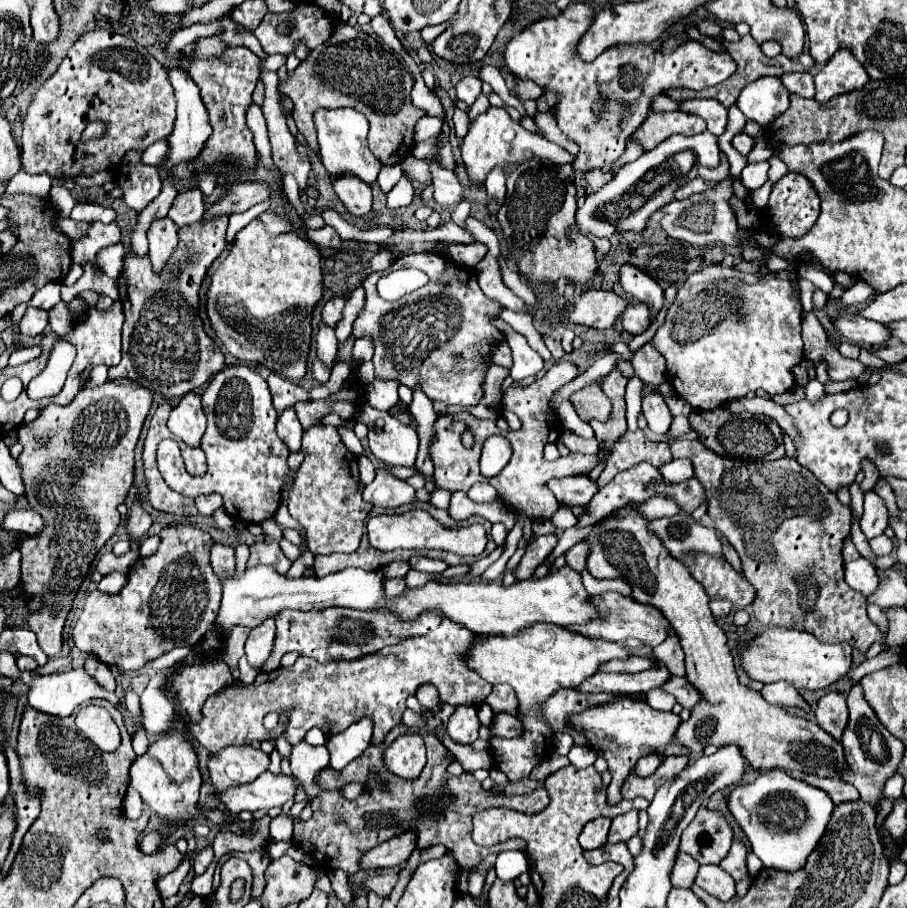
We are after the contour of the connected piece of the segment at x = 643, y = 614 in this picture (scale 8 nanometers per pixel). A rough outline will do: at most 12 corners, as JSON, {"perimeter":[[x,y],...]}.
{"perimeter":[[620,593],[594,595],[598,617],[568,625],[590,639],[656,647],[668,621]]}

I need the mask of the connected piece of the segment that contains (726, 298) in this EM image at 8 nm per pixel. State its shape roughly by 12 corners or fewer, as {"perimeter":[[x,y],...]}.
{"perimeter":[[708,265],[652,345],[694,409],[794,387],[788,273]]}

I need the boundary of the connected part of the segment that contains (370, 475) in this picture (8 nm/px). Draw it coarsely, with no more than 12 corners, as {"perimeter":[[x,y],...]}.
{"perimeter":[[364,455],[358,456],[360,480],[370,484],[375,477],[375,467]]}

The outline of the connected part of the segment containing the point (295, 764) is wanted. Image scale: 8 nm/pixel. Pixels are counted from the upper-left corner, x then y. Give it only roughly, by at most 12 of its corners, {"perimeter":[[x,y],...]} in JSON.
{"perimeter":[[306,741],[292,747],[292,773],[308,799],[320,788],[314,777],[328,765],[328,749]]}

